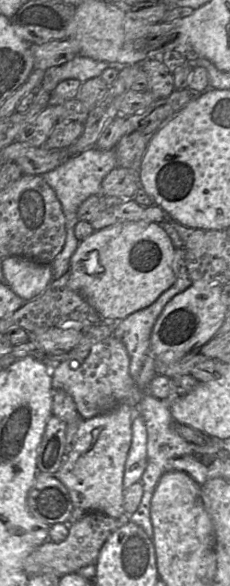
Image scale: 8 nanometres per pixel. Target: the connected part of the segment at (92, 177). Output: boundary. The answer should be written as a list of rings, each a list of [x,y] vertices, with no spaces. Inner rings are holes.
[[[94,146],[80,154],[67,158],[55,169],[41,175],[56,193],[65,216],[66,241],[60,253],[51,263],[53,279],[58,279],[69,271],[70,259],[79,245],[80,241],[75,236],[75,225],[79,221],[77,216],[79,206],[91,195],[102,195],[101,183],[105,176],[116,167],[115,147],[110,150],[101,150]]]

